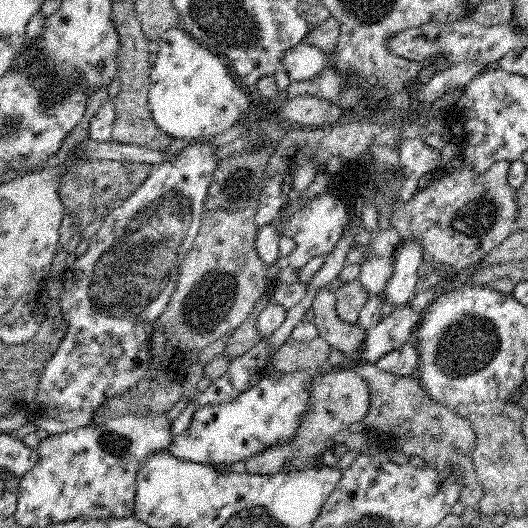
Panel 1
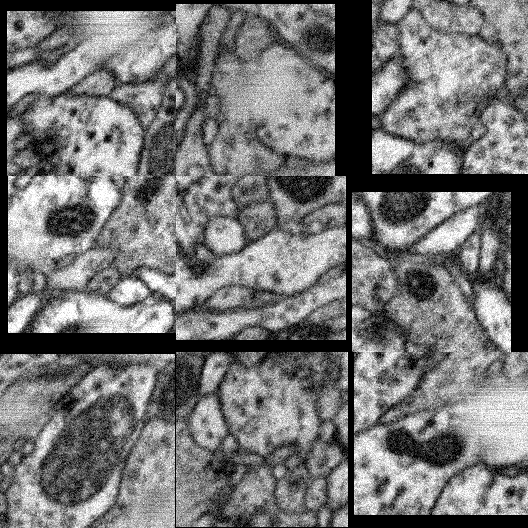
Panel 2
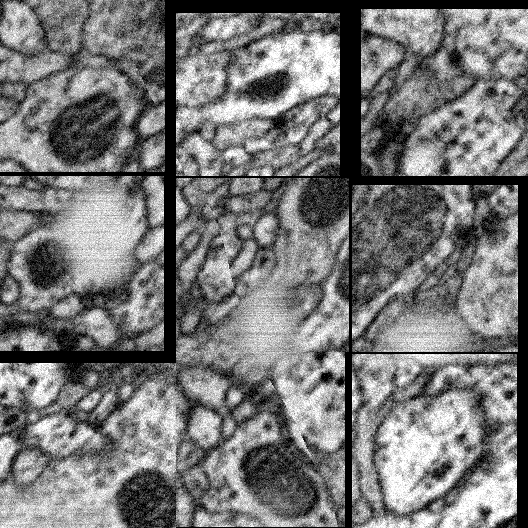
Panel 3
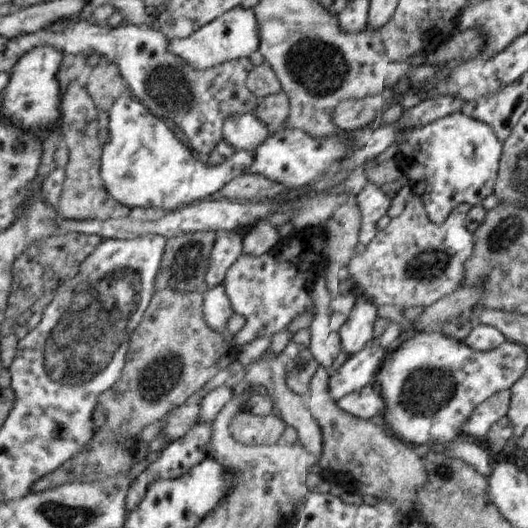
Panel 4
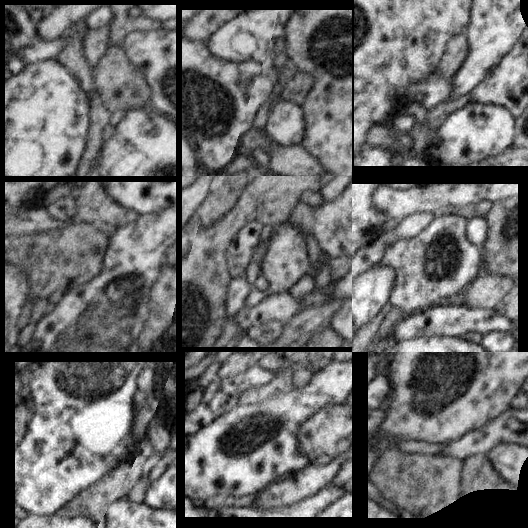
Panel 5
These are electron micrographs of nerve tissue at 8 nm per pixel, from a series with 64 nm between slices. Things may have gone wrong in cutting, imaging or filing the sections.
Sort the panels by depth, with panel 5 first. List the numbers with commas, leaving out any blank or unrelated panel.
5, 3, 1, 4, 2

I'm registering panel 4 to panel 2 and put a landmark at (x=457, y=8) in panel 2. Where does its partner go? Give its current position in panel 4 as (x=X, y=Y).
(x=264, y=418)

